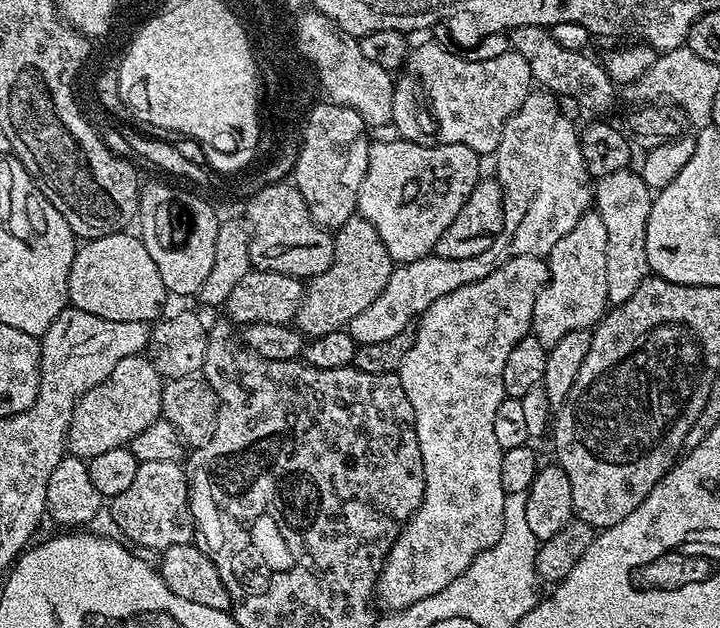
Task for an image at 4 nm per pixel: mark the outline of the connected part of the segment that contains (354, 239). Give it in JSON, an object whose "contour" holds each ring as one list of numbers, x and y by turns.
{"contour":[[362,215,351,216,335,229,334,239,334,262,330,270,307,281,304,301,294,321,295,327,308,338,347,329,349,322,384,292,394,267,378,230]]}

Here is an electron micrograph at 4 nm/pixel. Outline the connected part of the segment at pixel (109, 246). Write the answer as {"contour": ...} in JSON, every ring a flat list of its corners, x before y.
{"contour":[[125,230,107,235,106,238,85,241,77,249,74,262,71,263,70,278,67,280,68,299,73,307,106,318,107,321,142,321,148,324,161,317,160,310,168,299,167,288,144,241,139,235,130,233]]}

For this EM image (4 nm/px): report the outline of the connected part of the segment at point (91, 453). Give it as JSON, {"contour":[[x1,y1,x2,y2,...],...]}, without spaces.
{"contour":[[147,355,122,358,118,366,101,379,94,390,90,390,76,403,72,421,68,427,67,451,87,462,106,450,131,445,132,440,146,426,162,416,162,392,166,380,153,366]]}

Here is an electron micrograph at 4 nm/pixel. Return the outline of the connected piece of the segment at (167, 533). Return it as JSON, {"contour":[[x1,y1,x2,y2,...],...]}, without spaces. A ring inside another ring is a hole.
{"contour":[[177,462,140,463,138,474,134,474,134,483,127,490,122,490,122,494,111,497,110,504,112,520,121,532,119,535,125,541,133,540,128,542,137,549,163,550,170,546,193,543,194,525,188,473]]}

